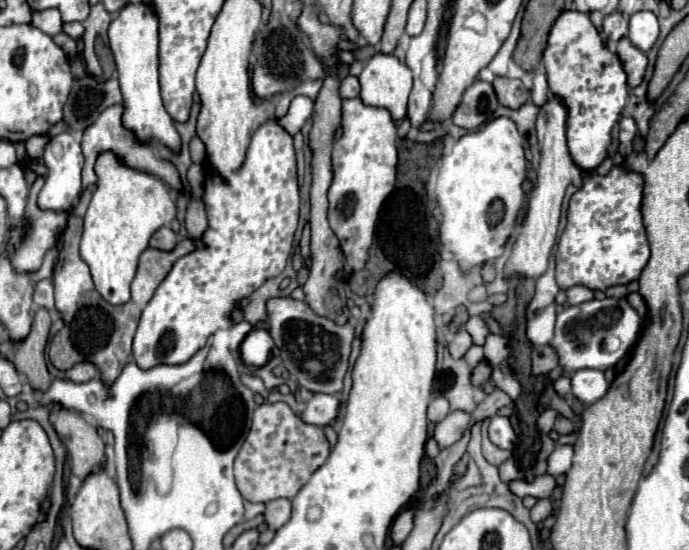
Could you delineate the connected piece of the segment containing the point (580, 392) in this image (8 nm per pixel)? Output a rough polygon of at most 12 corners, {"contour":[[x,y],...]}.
{"contour":[[602,370],[572,374],[572,394],[594,404],[608,382]]}

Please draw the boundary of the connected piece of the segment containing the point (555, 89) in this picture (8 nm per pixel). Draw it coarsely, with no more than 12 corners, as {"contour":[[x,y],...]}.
{"contour":[[562,12],[542,62],[570,156],[592,174],[628,100],[590,16]]}

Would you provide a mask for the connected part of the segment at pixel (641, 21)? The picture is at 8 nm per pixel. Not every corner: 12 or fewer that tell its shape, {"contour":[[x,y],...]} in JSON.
{"contour":[[648,10],[630,18],[628,40],[648,52],[658,38],[658,18]]}

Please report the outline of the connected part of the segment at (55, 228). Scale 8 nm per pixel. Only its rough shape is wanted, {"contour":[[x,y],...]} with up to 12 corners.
{"contour":[[44,176],[30,188],[26,218],[30,232],[12,264],[20,272],[38,270],[56,248],[70,210],[38,208]]}

